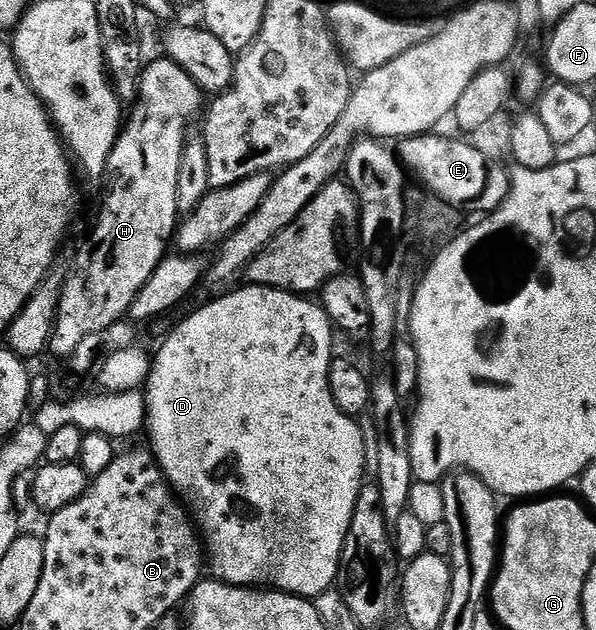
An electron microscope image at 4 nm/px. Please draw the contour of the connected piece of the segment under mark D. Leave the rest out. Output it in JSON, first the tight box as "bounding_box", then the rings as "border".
{"bounding_box":[145,285,367,599],"border":[[[247,285],[242,288],[237,290],[236,293],[227,293],[224,297],[219,297],[216,301],[209,302],[204,309],[199,309],[192,317],[185,318],[168,335],[167,342],[160,347],[159,353],[157,349],[151,362],[151,374],[148,375],[145,382],[145,434],[147,433],[148,439],[151,440],[149,442],[149,448],[154,453],[159,468],[167,476],[167,484],[171,486],[172,490],[178,491],[181,494],[182,500],[185,502],[186,508],[189,510],[198,532],[201,534],[201,541],[205,546],[205,557],[209,562],[210,572],[212,569],[215,572],[212,574],[218,580],[228,585],[270,587],[272,590],[280,593],[289,593],[293,597],[314,599],[319,597],[323,592],[330,590],[336,584],[339,575],[339,560],[341,559],[343,544],[345,543],[345,535],[349,531],[349,523],[353,519],[353,507],[357,503],[359,489],[365,483],[365,477],[363,477],[363,473],[367,469],[365,463],[365,443],[361,439],[358,420],[345,416],[337,407],[337,403],[333,403],[333,395],[329,391],[329,367],[333,360],[333,352],[331,353],[331,333],[333,334],[333,326],[326,309],[323,308],[322,304],[315,302],[314,305],[311,302],[314,300],[308,299],[306,296],[297,293],[287,293],[283,289],[266,289],[260,285]]]}

